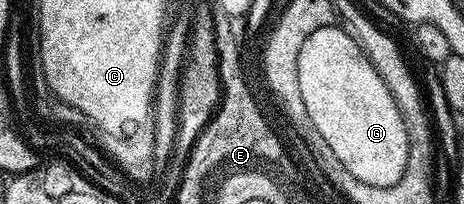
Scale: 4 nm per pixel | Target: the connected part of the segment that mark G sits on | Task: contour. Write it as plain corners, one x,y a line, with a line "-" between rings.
338,25
323,26
318,28
318,32
310,32
306,44
302,44
302,48
298,52
298,88
301,89
302,101
306,106
306,111
309,112
310,118
313,120
314,128
318,129
323,139
330,144
330,152
334,152
338,156
338,160
342,160
342,163
346,164
346,172
350,176
362,180
362,184
370,184
371,186
393,186
398,184
398,180
402,180
402,172
406,168
407,160
408,127
405,115
401,114
400,109
397,108
396,95
388,91
387,82
382,80
382,76
378,76
378,72
370,64
370,60
360,50
358,44

